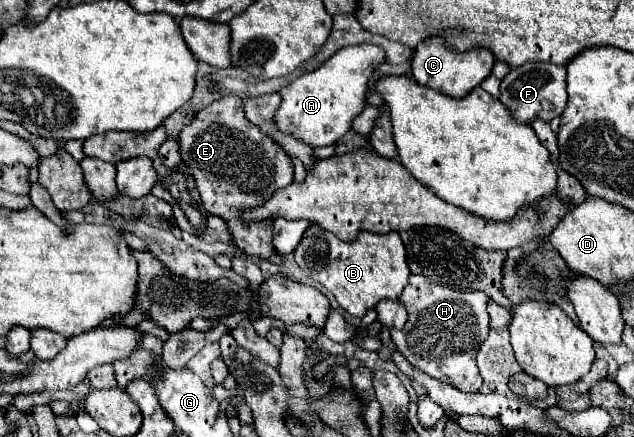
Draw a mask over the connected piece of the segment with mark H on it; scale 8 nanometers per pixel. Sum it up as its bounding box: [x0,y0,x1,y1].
[392,274,488,392]

